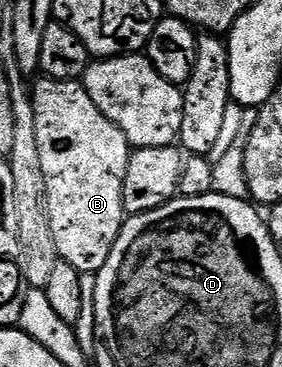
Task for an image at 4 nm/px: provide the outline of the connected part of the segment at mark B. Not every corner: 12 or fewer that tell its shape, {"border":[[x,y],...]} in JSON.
{"border":[[80,80],[30,88],[56,255],[106,266],[130,145]]}

